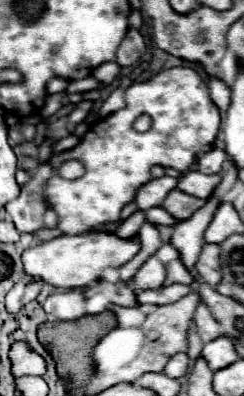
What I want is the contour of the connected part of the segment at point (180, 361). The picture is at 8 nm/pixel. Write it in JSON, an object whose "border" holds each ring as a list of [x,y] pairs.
{"border":[[[178,353],[178,355],[174,355],[170,361],[168,361],[168,365],[164,367],[164,373],[168,375],[168,377],[184,377],[186,375],[186,371],[188,371],[188,355],[186,353]]]}

